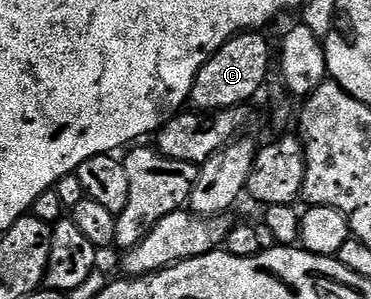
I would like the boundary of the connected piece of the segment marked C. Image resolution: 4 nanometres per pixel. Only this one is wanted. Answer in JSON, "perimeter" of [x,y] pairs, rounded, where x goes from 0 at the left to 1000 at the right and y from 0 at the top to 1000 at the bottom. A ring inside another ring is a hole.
{"perimeter":[[[658,107],[620,127],[536,234],[515,298],[512,351],[528,371],[615,368],[674,344],[674,328],[709,288],[720,244],[736,234],[736,161],[698,107]]]}

